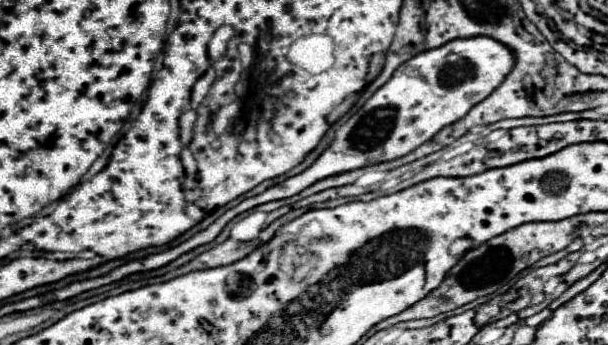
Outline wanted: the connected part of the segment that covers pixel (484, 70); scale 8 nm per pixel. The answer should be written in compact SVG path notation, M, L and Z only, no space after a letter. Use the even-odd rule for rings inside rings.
M477 36L477 38L459 38L459 40L451 40L435 50L427 50L421 52L417 56L413 56L411 60L403 62L393 76L387 80L387 84L383 84L343 126L339 126L339 130L335 132L333 142L327 146L327 150L301 174L287 178L281 184L275 184L271 188L267 188L263 194L253 196L243 200L241 204L237 204L235 208L227 210L221 218L217 218L209 228L197 232L195 236L191 236L189 240L181 242L175 248L151 254L143 260L129 260L123 266L111 270L105 276L93 278L93 280L79 280L73 282L61 290L55 292L55 300L67 300L73 298L85 290L93 290L111 282L117 282L133 272L145 272L145 270L155 270L161 268L169 262L173 262L175 258L179 258L181 254L201 246L201 244L209 244L211 240L215 240L219 236L219 232L223 230L223 226L235 218L241 212L247 212L259 204L271 202L271 200L281 200L281 198L289 198L299 194L301 190L305 190L307 186L335 176L335 174L343 174L355 168L363 168L363 166L371 166L371 164L379 164L379 162L389 162L395 158L401 158L405 154L409 154L411 150L415 150L417 146L421 146L423 142L431 140L441 128L457 122L459 118L463 118L475 104L479 104L481 100L485 100L503 80L505 76L511 72L515 60L513 54L507 46L503 46L501 42L487 38L487 36Z

